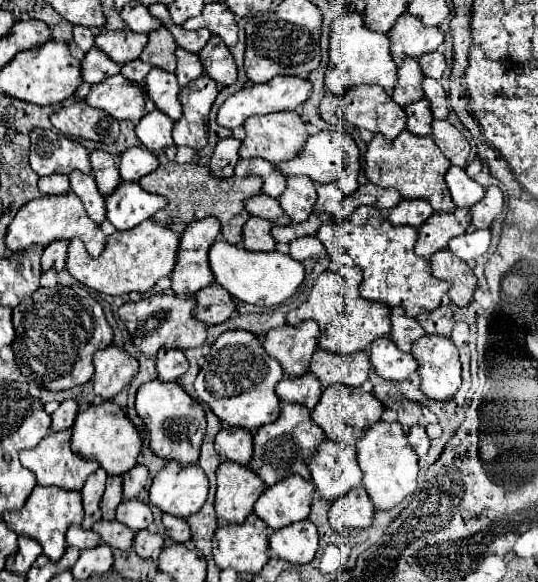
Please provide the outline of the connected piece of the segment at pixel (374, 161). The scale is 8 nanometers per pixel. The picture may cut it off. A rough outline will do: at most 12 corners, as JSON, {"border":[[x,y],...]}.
{"border":[[374,136],[366,178],[454,212],[434,138]]}

